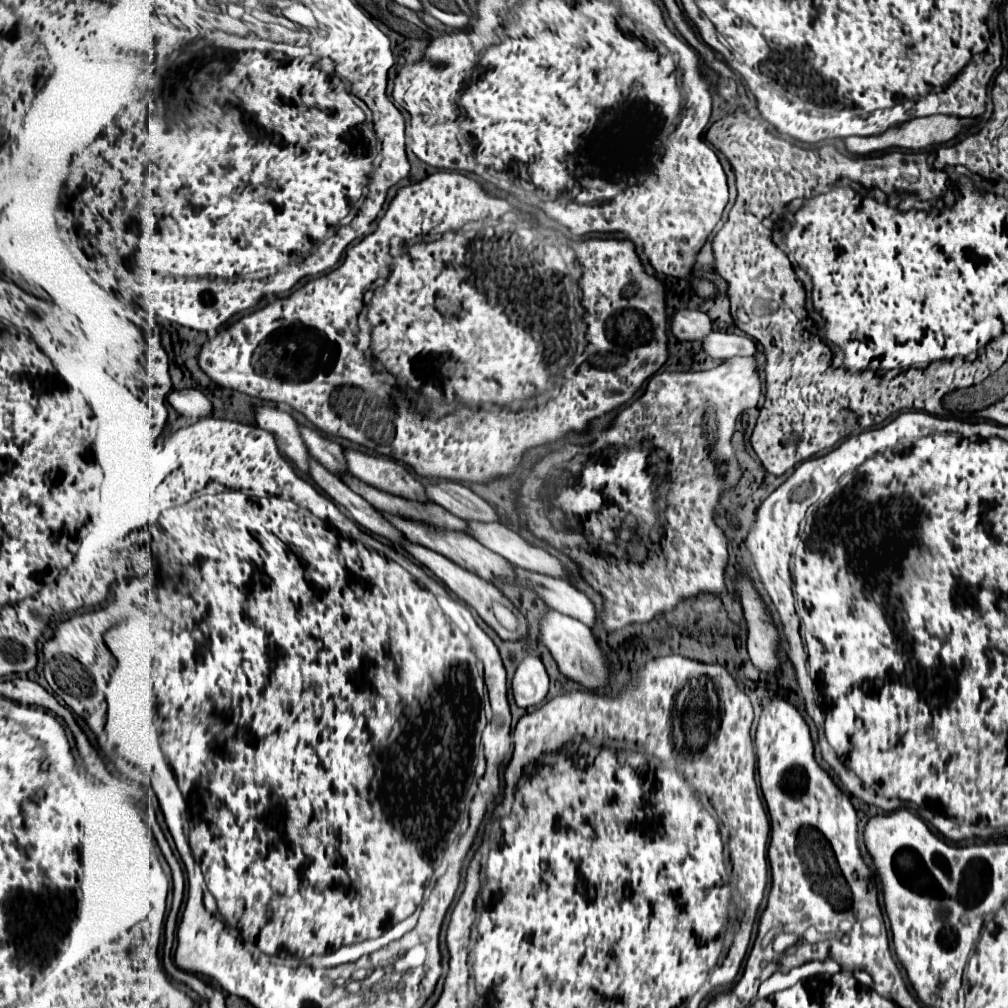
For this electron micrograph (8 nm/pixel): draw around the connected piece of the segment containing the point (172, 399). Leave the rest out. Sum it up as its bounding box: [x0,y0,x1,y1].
[168,388,212,418]

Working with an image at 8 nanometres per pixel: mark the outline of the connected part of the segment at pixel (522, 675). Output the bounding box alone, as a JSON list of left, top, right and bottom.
[512,656,548,708]

